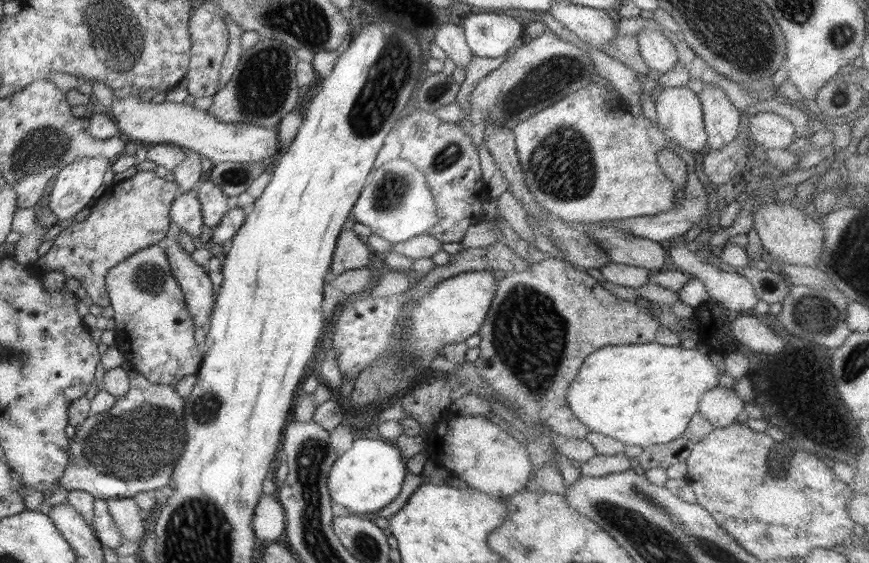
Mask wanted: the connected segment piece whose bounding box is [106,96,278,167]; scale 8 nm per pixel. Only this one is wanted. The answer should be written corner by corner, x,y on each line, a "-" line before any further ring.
140,96
113,98
106,109
108,115
117,122
119,133
125,134
135,143
150,143
151,145
173,145
183,151
195,152
200,157
211,161
212,166
227,163
260,163
270,166
269,157
276,155
278,136
276,131
257,125
243,123
219,123
207,111
197,110
193,105
163,101
151,103
141,100

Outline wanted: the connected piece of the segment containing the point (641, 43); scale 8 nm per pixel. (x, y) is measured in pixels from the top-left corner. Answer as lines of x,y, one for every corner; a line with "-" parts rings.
645,28
635,34
638,53
649,70
665,73
677,64
676,50
660,30

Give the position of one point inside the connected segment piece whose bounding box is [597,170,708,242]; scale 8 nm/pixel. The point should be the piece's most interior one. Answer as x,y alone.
692,204

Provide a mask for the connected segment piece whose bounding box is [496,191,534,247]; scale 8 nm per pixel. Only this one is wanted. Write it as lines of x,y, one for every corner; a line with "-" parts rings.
504,191
496,198
496,211
499,211
499,215
519,236
520,241
525,240
533,247
533,228
525,221
527,220
526,212
520,201
515,200
515,196
511,192

